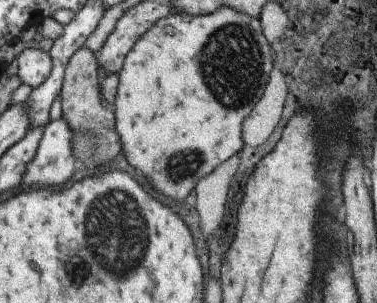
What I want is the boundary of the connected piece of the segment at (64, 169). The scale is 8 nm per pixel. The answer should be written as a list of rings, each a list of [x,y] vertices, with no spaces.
[[[61,119],[50,121],[38,141],[32,160],[24,167],[20,183],[40,188],[66,183],[76,168],[71,155],[71,132]]]

